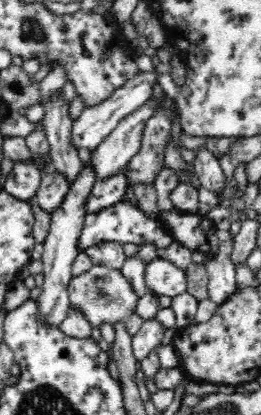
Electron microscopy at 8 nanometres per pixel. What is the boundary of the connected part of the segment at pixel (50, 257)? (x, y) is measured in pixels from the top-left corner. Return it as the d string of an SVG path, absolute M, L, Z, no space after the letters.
M91 160L80 162L80 172L78 176L70 182L70 188L62 204L50 212L50 221L48 234L43 241L43 252L41 260L43 262L44 283L42 284L42 293L37 299L40 306L40 313L44 314L44 319L48 325L60 325L69 313L69 287L68 284L72 277L70 273L73 260L80 253L79 238L83 229L85 216L88 214L86 203L90 196L94 183L98 180L95 166Z

